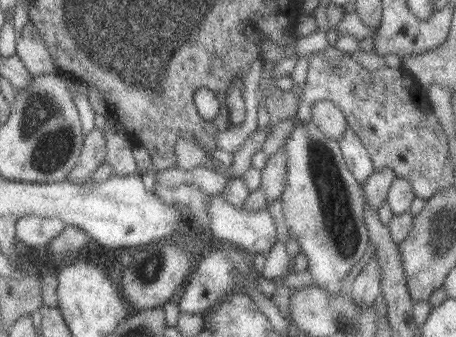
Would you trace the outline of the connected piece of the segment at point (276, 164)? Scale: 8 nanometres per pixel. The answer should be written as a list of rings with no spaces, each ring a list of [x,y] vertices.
[[[280,147],[274,155],[268,156],[260,170],[260,184],[257,189],[264,193],[267,203],[272,203],[284,190],[286,178],[286,159],[284,149]]]

